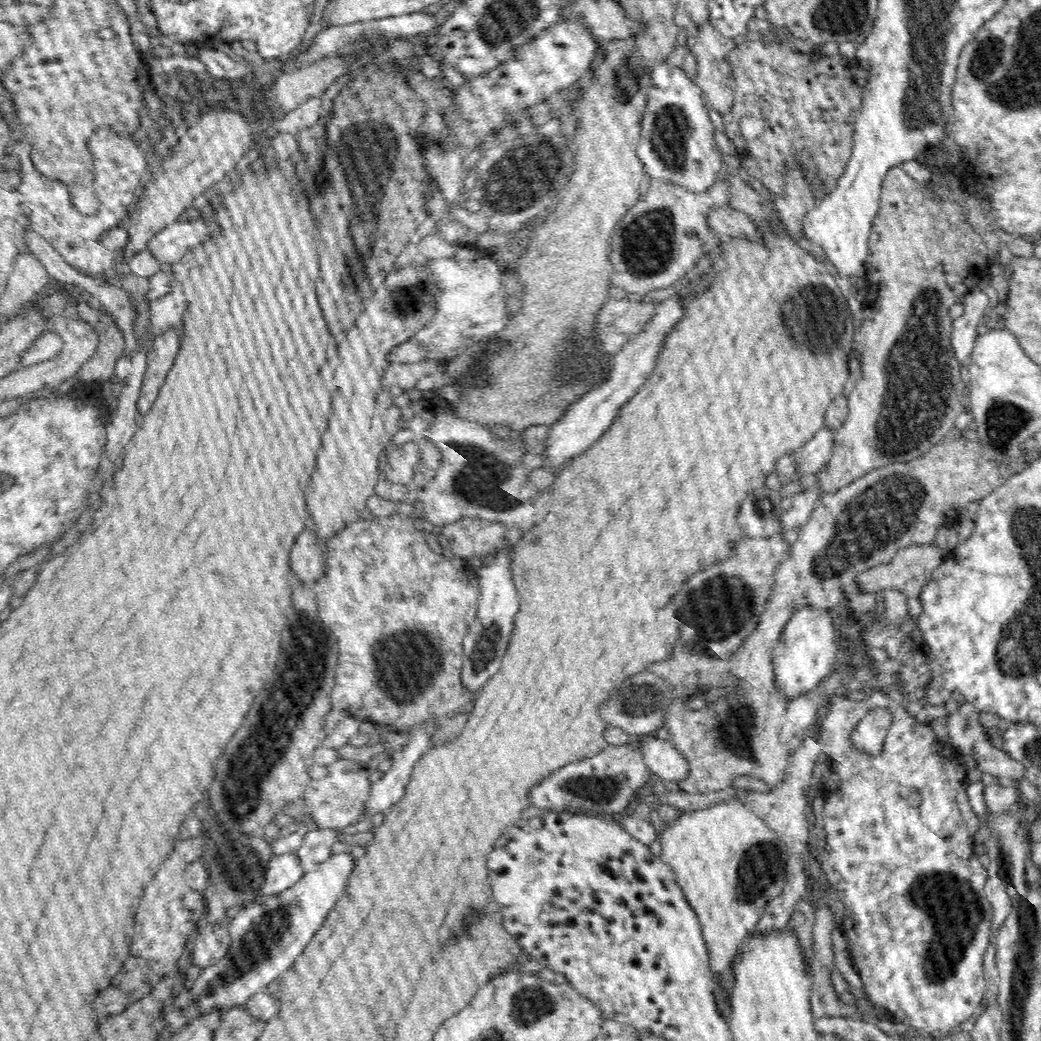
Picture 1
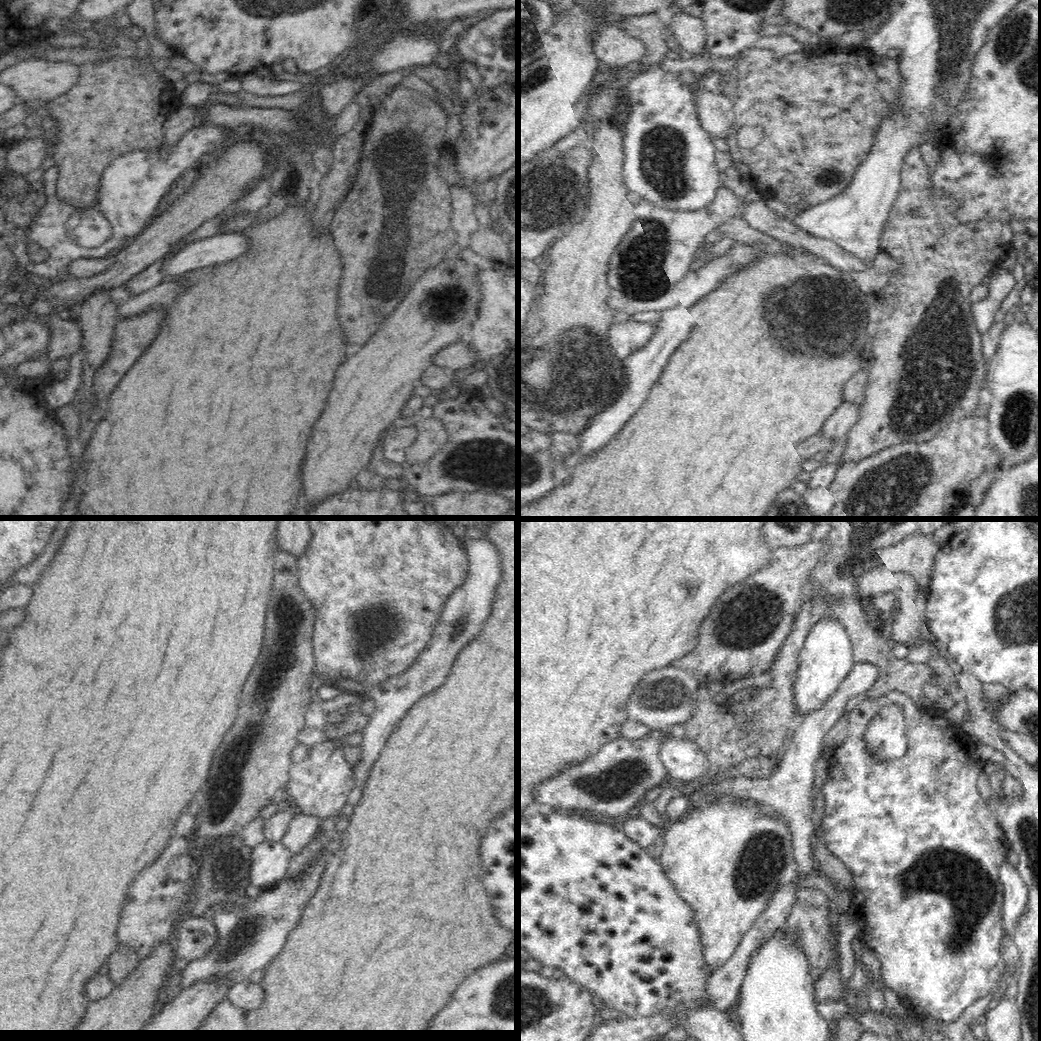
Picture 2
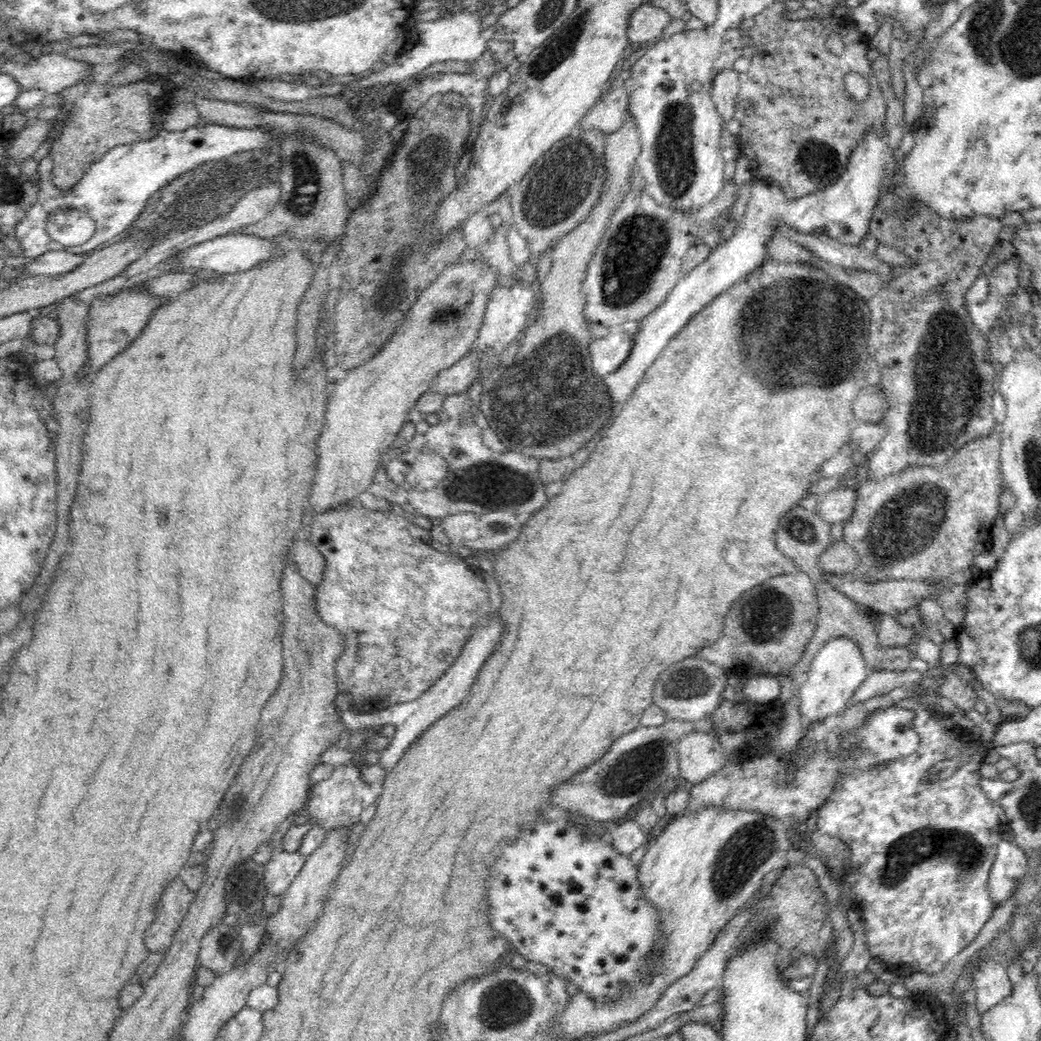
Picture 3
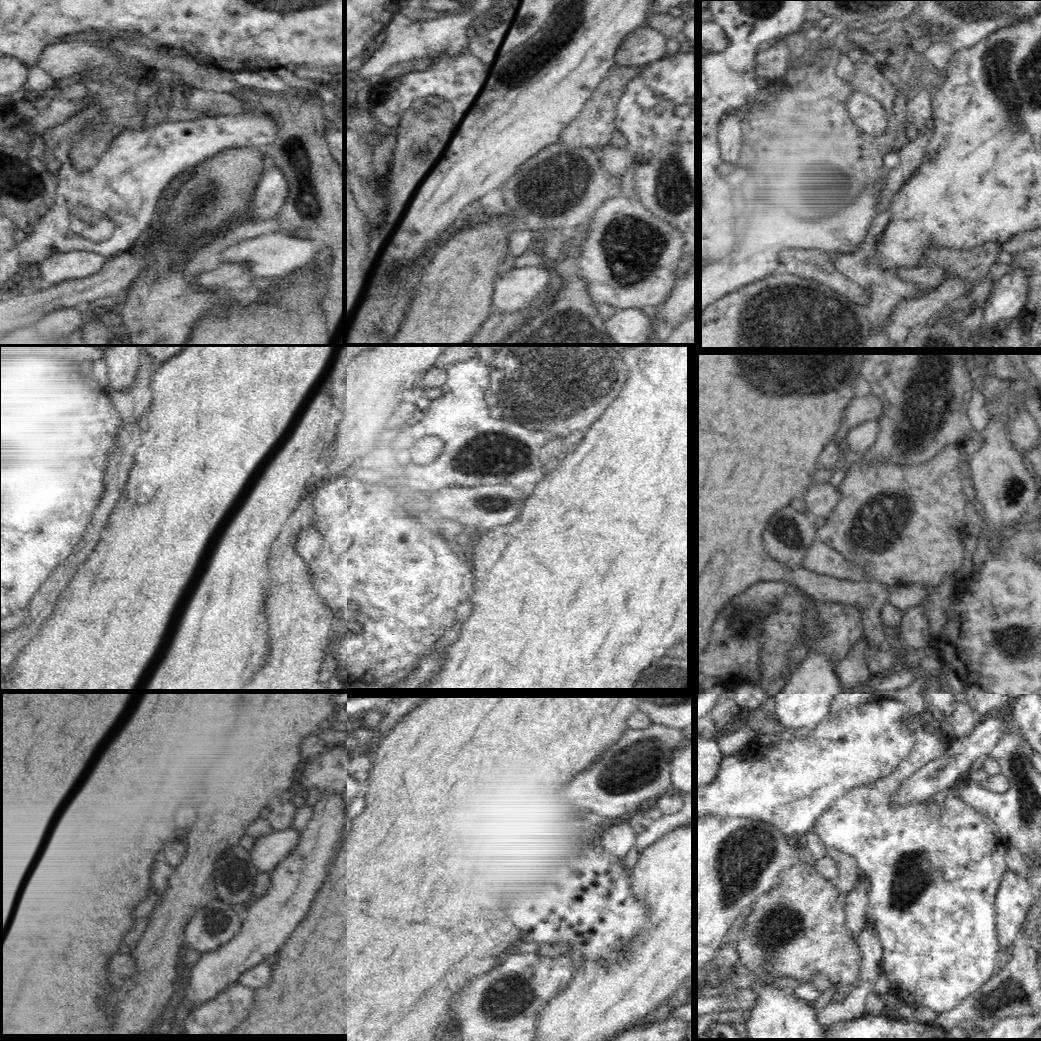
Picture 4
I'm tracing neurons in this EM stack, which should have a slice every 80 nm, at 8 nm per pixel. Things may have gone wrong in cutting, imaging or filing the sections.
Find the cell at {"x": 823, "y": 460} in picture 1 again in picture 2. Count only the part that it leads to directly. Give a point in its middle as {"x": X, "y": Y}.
{"x": 845, "y": 418}

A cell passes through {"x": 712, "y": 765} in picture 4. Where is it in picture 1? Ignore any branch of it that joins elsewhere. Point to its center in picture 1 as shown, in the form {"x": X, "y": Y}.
{"x": 660, "y": 758}

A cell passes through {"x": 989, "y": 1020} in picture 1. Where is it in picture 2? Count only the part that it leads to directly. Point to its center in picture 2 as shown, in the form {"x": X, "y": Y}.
{"x": 1003, "y": 1022}

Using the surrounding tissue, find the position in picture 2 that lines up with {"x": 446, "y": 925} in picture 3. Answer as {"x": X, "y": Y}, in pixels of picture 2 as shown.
{"x": 455, "y": 916}

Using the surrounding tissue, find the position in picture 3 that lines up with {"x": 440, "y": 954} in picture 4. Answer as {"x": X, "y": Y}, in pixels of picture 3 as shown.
{"x": 443, "y": 956}

